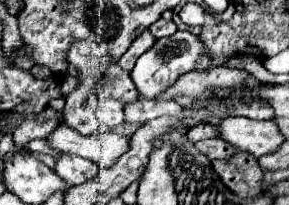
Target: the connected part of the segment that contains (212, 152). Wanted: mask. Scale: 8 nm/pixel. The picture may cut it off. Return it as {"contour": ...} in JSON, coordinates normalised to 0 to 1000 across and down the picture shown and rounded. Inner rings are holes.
{"contour":[[[727,673],[727,683],[692,683],[685,693],[685,732],[699,751],[713,751],[727,780],[775,780],[775,771],[803,771],[810,751],[824,751],[830,732],[789,693],[775,693],[768,673]]]}

